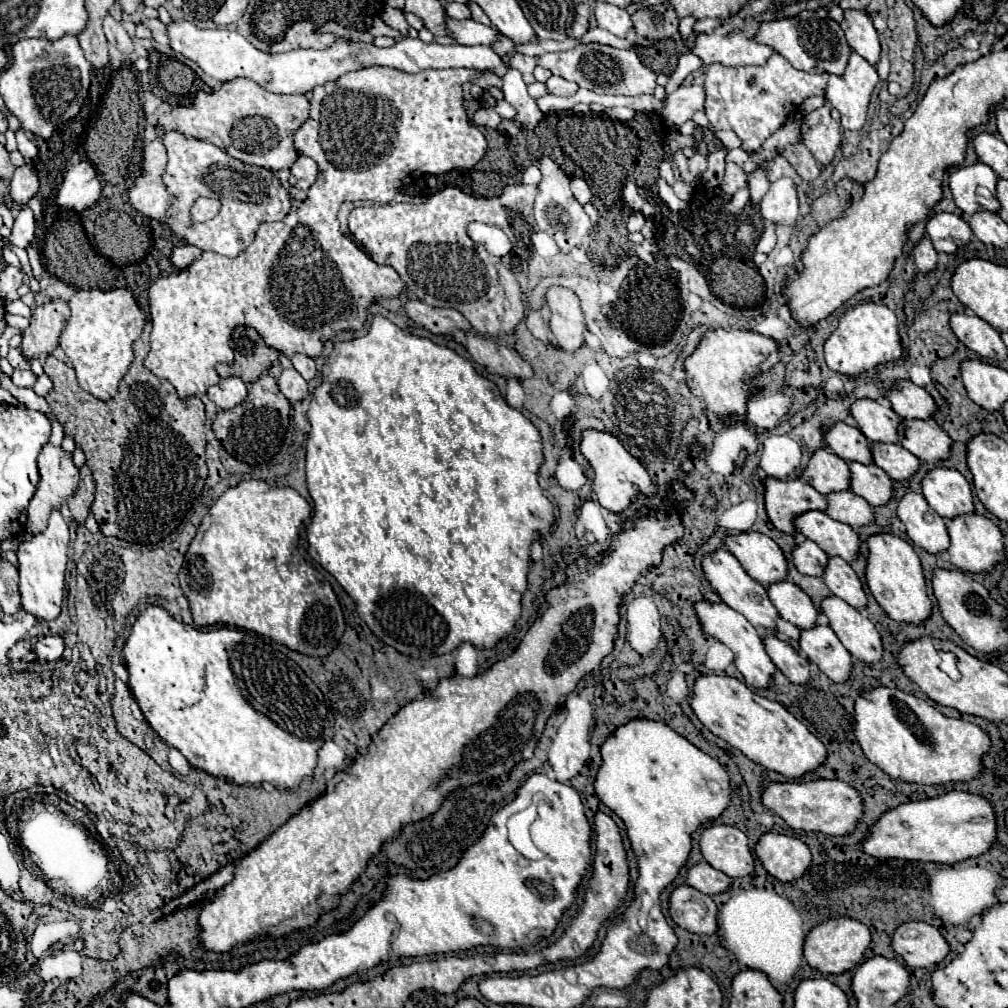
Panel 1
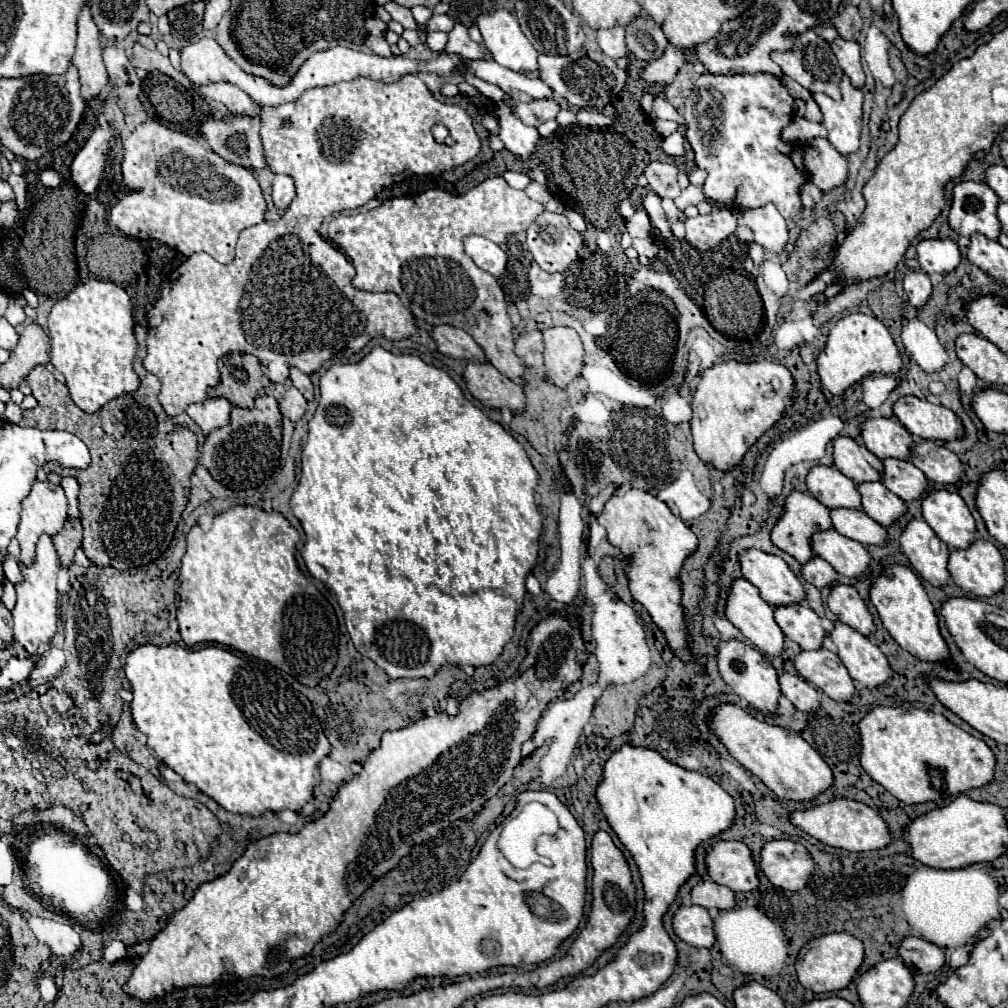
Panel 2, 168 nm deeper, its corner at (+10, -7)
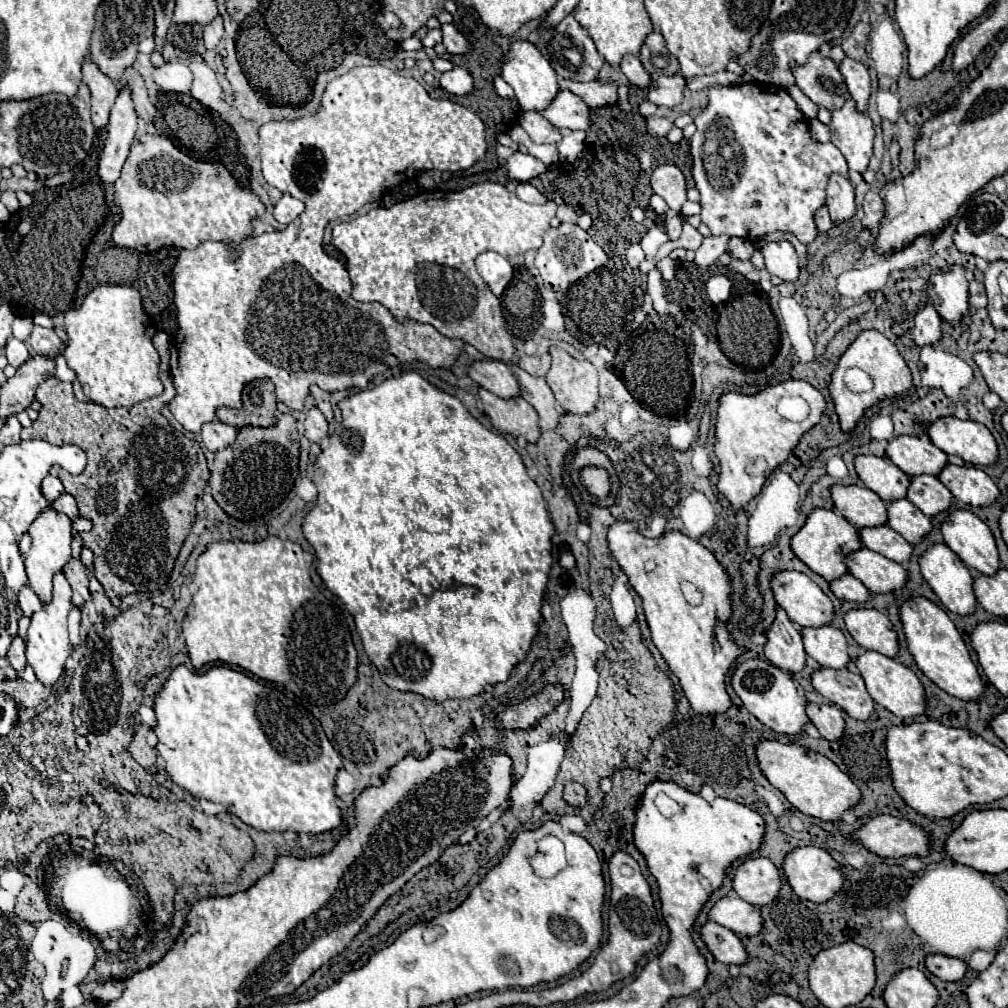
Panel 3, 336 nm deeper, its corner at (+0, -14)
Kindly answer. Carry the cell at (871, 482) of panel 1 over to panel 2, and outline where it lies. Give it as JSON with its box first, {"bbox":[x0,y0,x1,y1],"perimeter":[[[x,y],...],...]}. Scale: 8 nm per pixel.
{"bbox":[857,481,905,527],"perimeter":[[[869,481],[869,483],[859,483],[857,491],[861,495],[861,507],[863,511],[875,519],[879,525],[889,527],[897,517],[905,513],[905,503],[893,495],[883,483],[879,481]]]}

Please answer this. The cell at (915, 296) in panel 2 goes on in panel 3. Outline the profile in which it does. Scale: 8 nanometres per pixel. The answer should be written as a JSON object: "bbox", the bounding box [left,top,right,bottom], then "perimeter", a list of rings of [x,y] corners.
{"bbox":[911,304,941,346],"perimeter":[[[927,304],[923,310],[919,310],[915,314],[911,334],[913,334],[913,342],[917,346],[935,344],[941,338],[941,318],[935,312],[933,304]]]}

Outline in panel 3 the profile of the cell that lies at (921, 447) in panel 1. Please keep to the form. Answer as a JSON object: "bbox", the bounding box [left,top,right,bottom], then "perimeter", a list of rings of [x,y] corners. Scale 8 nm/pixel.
{"bbox":[939,464,999,506],"perimeter":[[[947,464],[947,468],[939,474],[939,480],[951,490],[957,502],[967,506],[991,506],[999,498],[995,482],[975,466]]]}

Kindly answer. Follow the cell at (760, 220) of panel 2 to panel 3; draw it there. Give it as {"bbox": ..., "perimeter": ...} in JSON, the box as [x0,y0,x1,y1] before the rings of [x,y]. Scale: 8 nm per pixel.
{"bbox":[761,242,799,282],"perimeter":[[[769,242],[761,248],[765,258],[765,268],[769,274],[779,276],[785,282],[797,282],[799,278],[799,258],[795,254],[795,248],[787,242]]]}

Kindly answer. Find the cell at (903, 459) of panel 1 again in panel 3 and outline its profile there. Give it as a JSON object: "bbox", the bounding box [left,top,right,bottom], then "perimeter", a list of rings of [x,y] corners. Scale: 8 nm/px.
{"bbox":[907,476,953,516],"perimeter":[[[913,476],[907,492],[907,500],[913,502],[925,516],[937,516],[951,506],[953,494],[939,482],[937,476]]]}

